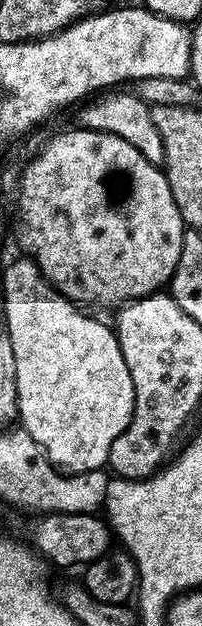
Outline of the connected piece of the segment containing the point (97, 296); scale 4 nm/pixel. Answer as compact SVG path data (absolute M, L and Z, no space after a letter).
M79 127L68 129L65 133L50 138L45 143L44 150L25 167L24 174L20 177L20 198L16 201L16 241L24 248L23 252L35 261L49 285L53 285L63 297L67 297L73 303L83 303L85 306L119 306L121 303L135 301L137 297L149 297L150 294L163 290L171 282L172 273L178 267L185 232L184 220L174 203L174 195L170 191L170 183L163 168L151 165L140 152L130 147L130 143L126 143L126 139L118 135Z

